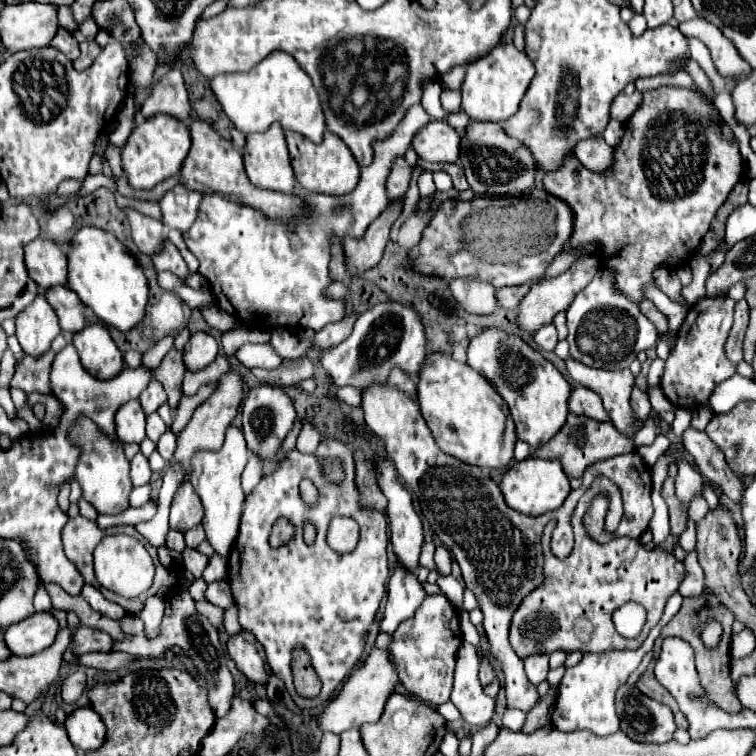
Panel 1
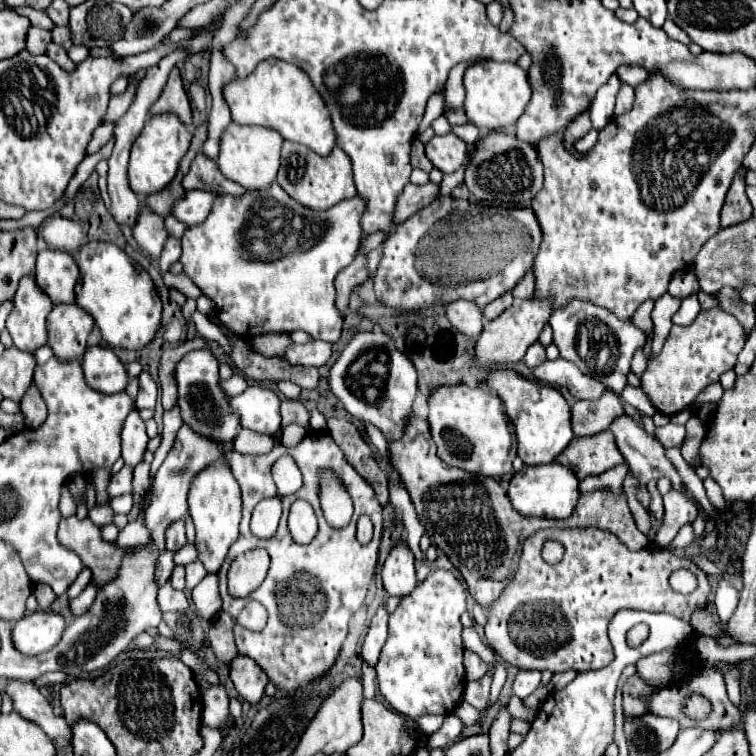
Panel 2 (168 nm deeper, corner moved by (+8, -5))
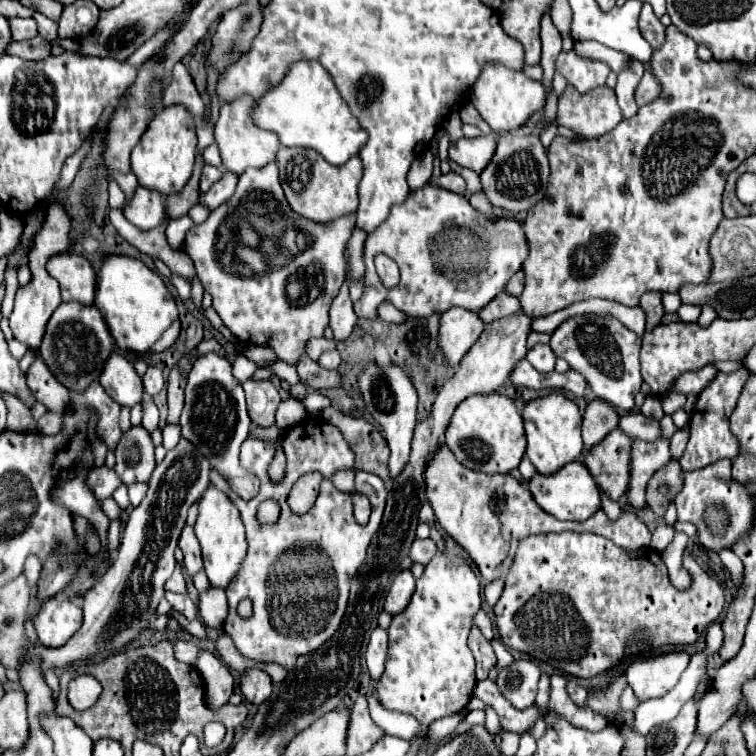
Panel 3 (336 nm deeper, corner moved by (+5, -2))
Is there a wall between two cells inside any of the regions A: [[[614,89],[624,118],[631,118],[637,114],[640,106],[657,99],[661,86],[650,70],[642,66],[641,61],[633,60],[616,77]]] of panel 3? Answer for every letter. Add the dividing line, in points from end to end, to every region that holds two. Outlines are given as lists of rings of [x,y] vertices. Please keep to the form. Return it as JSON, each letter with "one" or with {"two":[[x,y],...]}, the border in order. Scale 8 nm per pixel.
{"A":{"two":[[646,69],[634,90],[635,102],[638,107]]}}

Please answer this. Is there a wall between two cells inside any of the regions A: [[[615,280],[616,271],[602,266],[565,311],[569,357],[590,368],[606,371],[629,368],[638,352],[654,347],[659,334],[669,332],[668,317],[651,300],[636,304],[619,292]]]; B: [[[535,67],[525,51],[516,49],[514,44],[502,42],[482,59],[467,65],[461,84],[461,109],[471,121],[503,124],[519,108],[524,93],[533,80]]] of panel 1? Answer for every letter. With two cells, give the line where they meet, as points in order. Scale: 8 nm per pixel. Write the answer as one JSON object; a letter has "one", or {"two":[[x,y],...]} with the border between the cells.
{"A":{"two":[[639,304],[638,307],[641,313],[659,333]]},"B":"one"}

